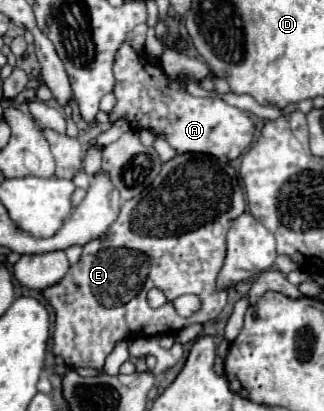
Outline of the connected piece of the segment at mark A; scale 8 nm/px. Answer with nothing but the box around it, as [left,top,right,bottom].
[110,42,255,160]

